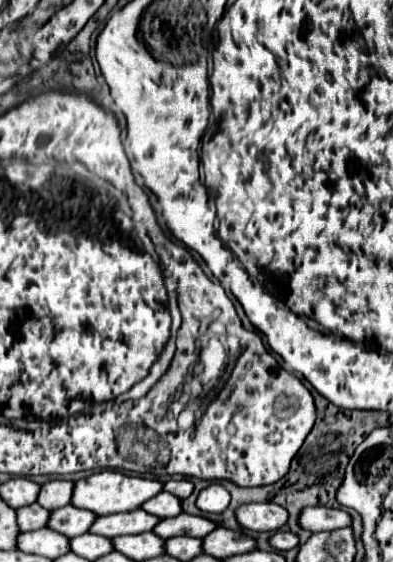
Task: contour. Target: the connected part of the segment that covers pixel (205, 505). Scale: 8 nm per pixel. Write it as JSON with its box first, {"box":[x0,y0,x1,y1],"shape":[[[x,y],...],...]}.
{"box":[196,484,230,512],"shape":[[[210,484],[208,488],[204,488],[198,498],[196,498],[196,506],[202,512],[224,512],[230,504],[230,494],[226,492],[226,488],[222,484]]]}

